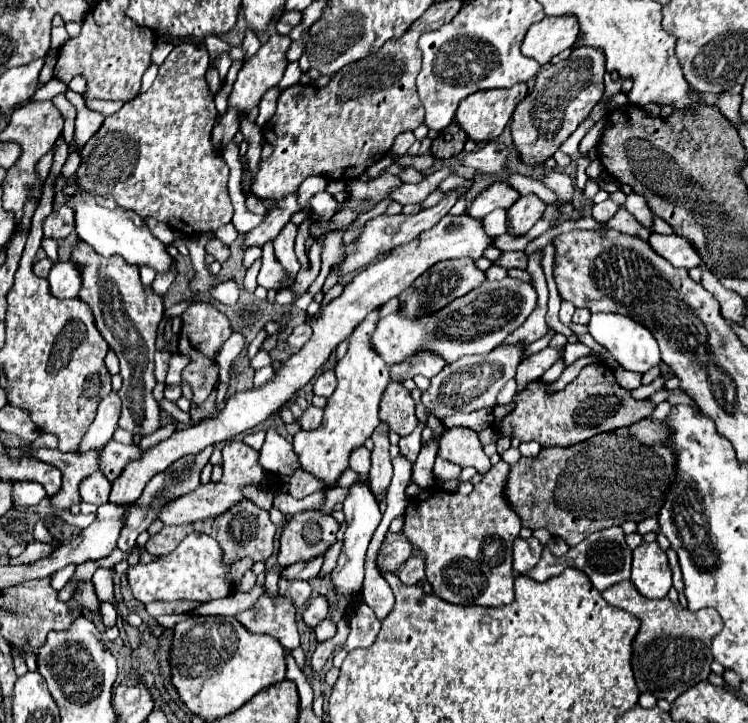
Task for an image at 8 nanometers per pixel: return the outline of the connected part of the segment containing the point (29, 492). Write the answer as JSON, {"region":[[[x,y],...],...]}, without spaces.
{"region":[[[21,481],[13,489],[13,503],[21,507],[31,507],[41,503],[47,497],[47,491],[43,485],[35,485],[33,481]]]}

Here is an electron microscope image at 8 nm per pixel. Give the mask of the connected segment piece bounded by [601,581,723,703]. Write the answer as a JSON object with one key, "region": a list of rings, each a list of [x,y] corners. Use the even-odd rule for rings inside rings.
{"region":[[[621,581],[617,585],[613,585],[611,589],[601,593],[605,597],[607,603],[633,613],[635,617],[641,619],[641,629],[639,635],[633,641],[633,671],[635,671],[635,681],[641,693],[651,693],[657,699],[665,699],[669,703],[673,703],[679,695],[683,695],[689,687],[709,679],[711,675],[711,637],[715,637],[715,633],[719,633],[719,629],[723,627],[723,621],[719,617],[719,613],[715,613],[715,609],[699,609],[695,613],[691,613],[689,609],[671,603],[669,599],[647,599],[643,595],[637,593],[635,585],[631,581]]]}

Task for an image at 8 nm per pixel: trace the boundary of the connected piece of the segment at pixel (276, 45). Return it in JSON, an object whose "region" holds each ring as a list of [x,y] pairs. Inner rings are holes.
{"region":[[[271,35],[267,43],[261,45],[261,49],[247,61],[243,63],[239,75],[237,75],[237,81],[233,85],[233,91],[229,95],[229,107],[227,107],[227,113],[219,115],[217,123],[215,123],[215,129],[213,129],[213,135],[211,135],[211,143],[213,143],[213,149],[217,153],[221,153],[227,143],[235,137],[235,133],[239,131],[239,125],[241,125],[241,119],[261,103],[261,97],[271,89],[275,87],[283,73],[285,73],[285,67],[287,67],[287,49],[291,47],[291,39],[287,35]]]}

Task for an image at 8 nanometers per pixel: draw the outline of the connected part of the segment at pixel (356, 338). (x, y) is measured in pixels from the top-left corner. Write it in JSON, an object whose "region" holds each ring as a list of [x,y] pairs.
{"region":[[[373,309],[347,337],[349,349],[347,355],[335,365],[338,382],[333,395],[327,400],[327,419],[323,425],[313,431],[299,431],[293,437],[293,447],[299,455],[303,471],[323,479],[327,487],[333,487],[337,477],[349,467],[351,449],[363,445],[381,421],[379,404],[385,387],[391,383],[391,373],[389,365],[375,353],[375,349],[371,349],[371,333],[375,331],[375,323],[379,323],[379,311],[381,309]]]}

